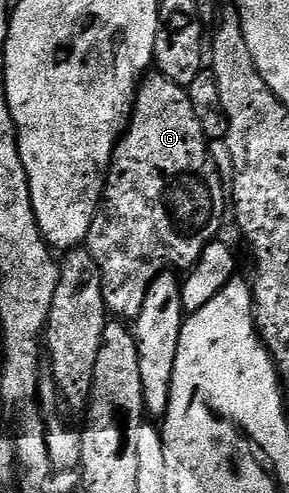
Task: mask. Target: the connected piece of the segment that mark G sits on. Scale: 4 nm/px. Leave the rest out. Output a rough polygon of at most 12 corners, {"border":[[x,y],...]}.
{"border":[[142,79],[87,247],[132,321],[220,237],[227,184],[186,89]]}

